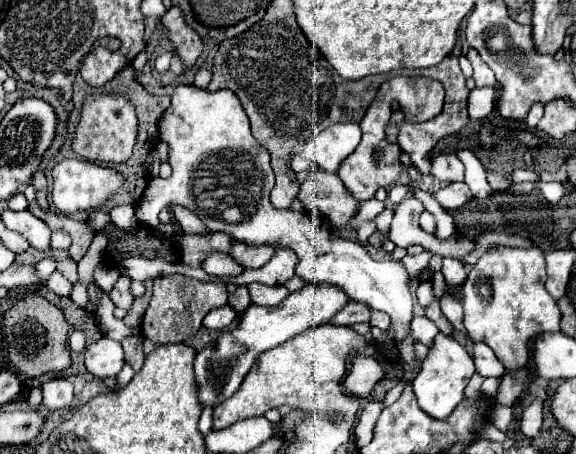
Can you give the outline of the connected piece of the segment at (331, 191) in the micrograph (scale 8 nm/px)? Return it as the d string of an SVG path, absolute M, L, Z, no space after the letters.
M323 169L313 171L299 189L299 199L305 207L317 209L333 225L347 225L359 211L359 203L347 191L343 181L335 173L323 173Z

